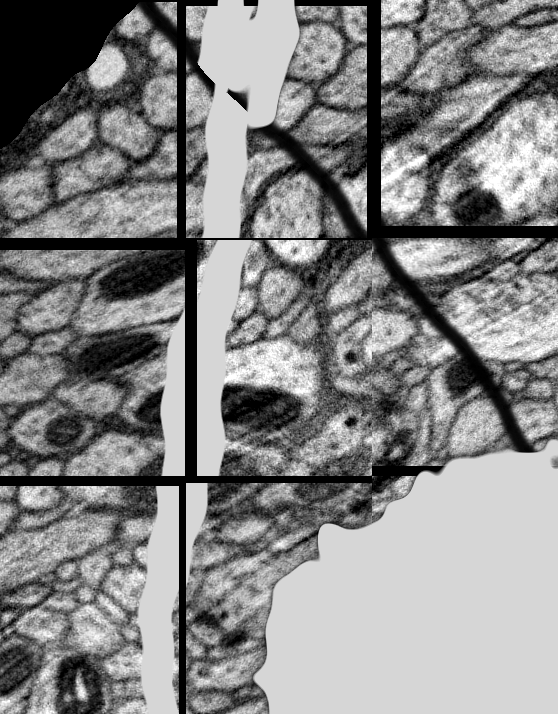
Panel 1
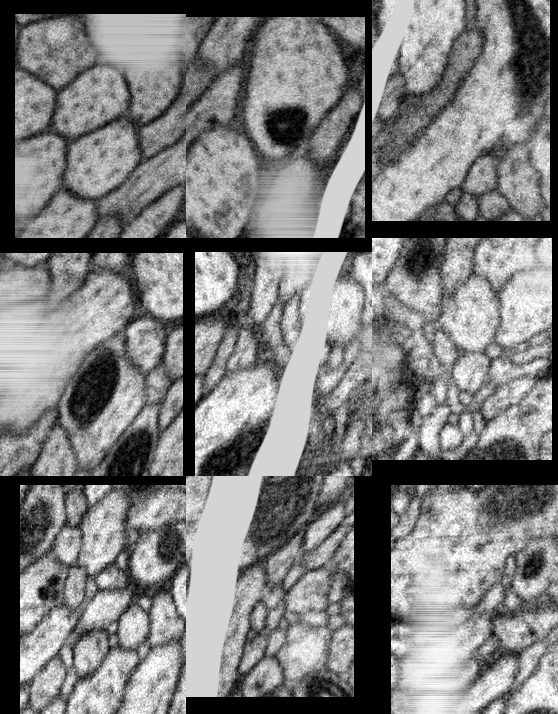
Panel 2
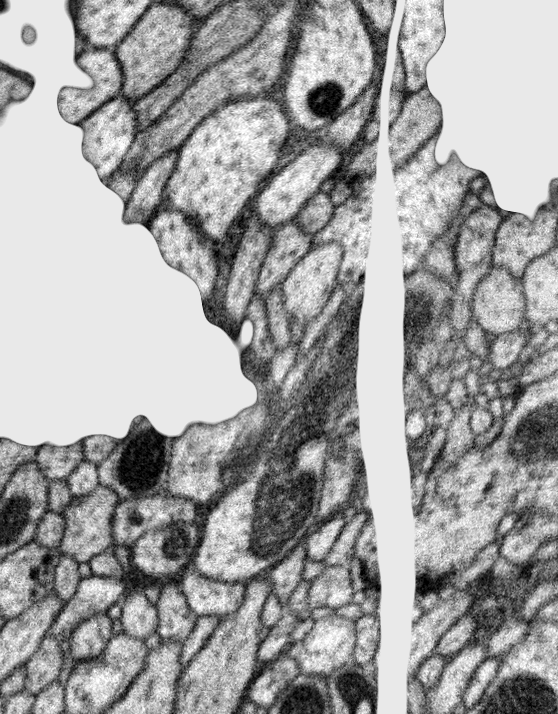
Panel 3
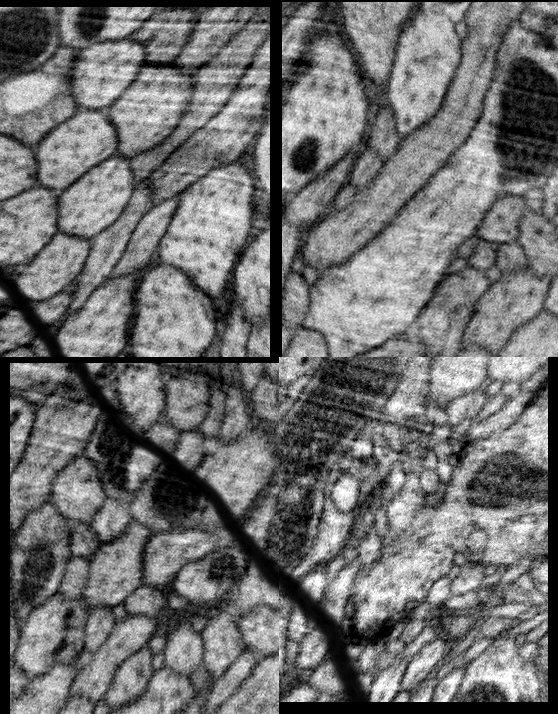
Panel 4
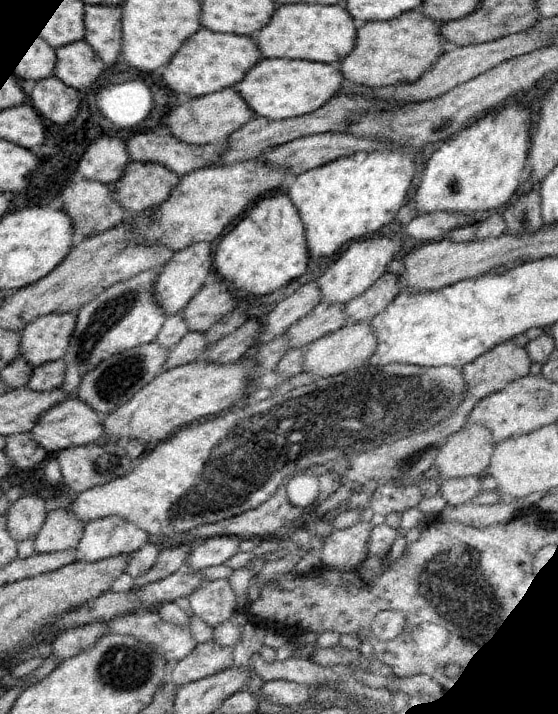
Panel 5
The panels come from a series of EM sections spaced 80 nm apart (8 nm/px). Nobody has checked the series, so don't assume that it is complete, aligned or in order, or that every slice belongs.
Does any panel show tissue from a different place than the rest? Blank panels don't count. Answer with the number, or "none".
none

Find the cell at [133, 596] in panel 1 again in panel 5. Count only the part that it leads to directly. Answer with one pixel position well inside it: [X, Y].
[214, 601]

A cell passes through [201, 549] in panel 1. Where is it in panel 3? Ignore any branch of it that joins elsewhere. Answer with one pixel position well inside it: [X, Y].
[341, 553]

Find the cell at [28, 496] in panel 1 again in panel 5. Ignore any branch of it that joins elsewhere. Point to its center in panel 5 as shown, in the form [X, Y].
[104, 537]

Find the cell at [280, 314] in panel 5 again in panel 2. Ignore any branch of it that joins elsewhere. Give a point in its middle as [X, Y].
[270, 270]

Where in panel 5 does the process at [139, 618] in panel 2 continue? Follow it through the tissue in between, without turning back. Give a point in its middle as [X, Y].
[27, 515]

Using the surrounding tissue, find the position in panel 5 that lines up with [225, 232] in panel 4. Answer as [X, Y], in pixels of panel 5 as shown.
[363, 203]

